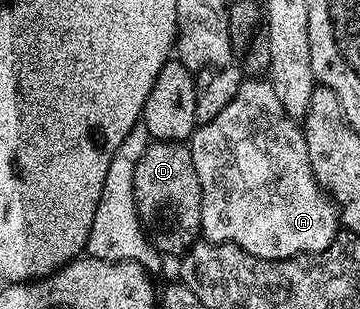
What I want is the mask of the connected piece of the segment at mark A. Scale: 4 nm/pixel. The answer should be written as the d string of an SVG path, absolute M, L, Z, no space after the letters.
M259 76L248 77L237 88L237 96L221 108L221 113L223 134L192 134L189 139L193 168L197 168L197 180L201 184L202 237L208 242L228 242L265 260L297 258L300 254L328 250L341 230L337 207L315 179L300 123L287 115L270 81Z

